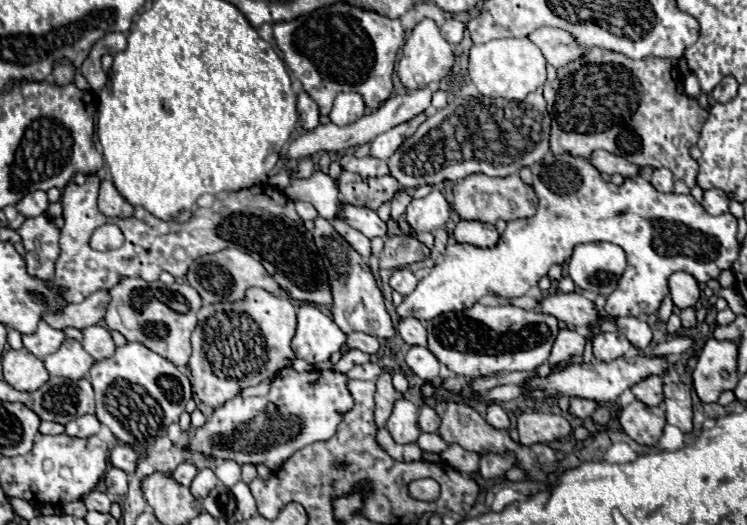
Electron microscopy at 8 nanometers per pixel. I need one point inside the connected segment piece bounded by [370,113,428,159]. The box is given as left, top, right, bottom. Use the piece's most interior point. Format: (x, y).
(384, 145)

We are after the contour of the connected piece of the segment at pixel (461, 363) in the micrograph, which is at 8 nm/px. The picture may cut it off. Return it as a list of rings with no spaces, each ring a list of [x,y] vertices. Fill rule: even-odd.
[[[480,303],[464,309],[460,313],[444,313],[432,321],[428,321],[428,349],[436,355],[436,359],[454,371],[460,377],[472,379],[478,375],[490,375],[498,371],[534,371],[542,363],[548,361],[552,343],[558,335],[558,321],[552,315],[544,315],[538,311],[524,311],[514,305],[498,305],[484,307]]]

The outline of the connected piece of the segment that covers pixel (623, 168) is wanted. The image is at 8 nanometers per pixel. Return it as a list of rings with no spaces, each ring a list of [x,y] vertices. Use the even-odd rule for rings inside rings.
[[[594,151],[588,161],[600,171],[600,173],[608,173],[608,175],[614,175],[614,173],[620,173],[622,177],[634,177],[638,175],[640,167],[636,167],[634,163],[626,161],[624,157],[618,157],[618,155],[612,155],[608,151]]]

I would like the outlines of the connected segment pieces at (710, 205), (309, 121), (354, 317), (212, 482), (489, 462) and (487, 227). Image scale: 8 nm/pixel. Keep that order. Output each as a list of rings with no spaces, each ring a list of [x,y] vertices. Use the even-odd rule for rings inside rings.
[[[708,189],[700,201],[700,205],[710,213],[710,215],[720,215],[728,211],[728,197],[720,189]]]
[[[302,89],[298,93],[298,117],[300,117],[300,125],[306,129],[306,131],[312,131],[318,127],[318,107],[316,107],[316,101]]]
[[[316,217],[316,229],[314,229],[314,241],[322,255],[322,261],[328,271],[330,291],[332,291],[332,319],[344,333],[362,331],[378,339],[390,339],[396,335],[396,329],[392,325],[390,313],[386,311],[384,297],[376,285],[374,275],[370,273],[370,267],[362,261],[362,257],[352,249],[350,243],[346,243],[336,229],[330,225],[330,221]]]
[[[202,469],[202,471],[198,471],[198,475],[194,477],[190,489],[192,489],[192,495],[194,495],[198,501],[202,501],[204,497],[208,497],[208,493],[210,493],[216,485],[218,485],[216,475],[214,475],[210,469]]]
[[[484,453],[480,455],[480,469],[478,473],[484,479],[496,479],[496,477],[504,477],[504,473],[514,467],[516,459],[512,455],[496,455],[496,453]]]
[[[460,221],[454,229],[454,239],[458,243],[470,243],[478,247],[492,247],[498,241],[498,231],[490,223],[482,221]]]

